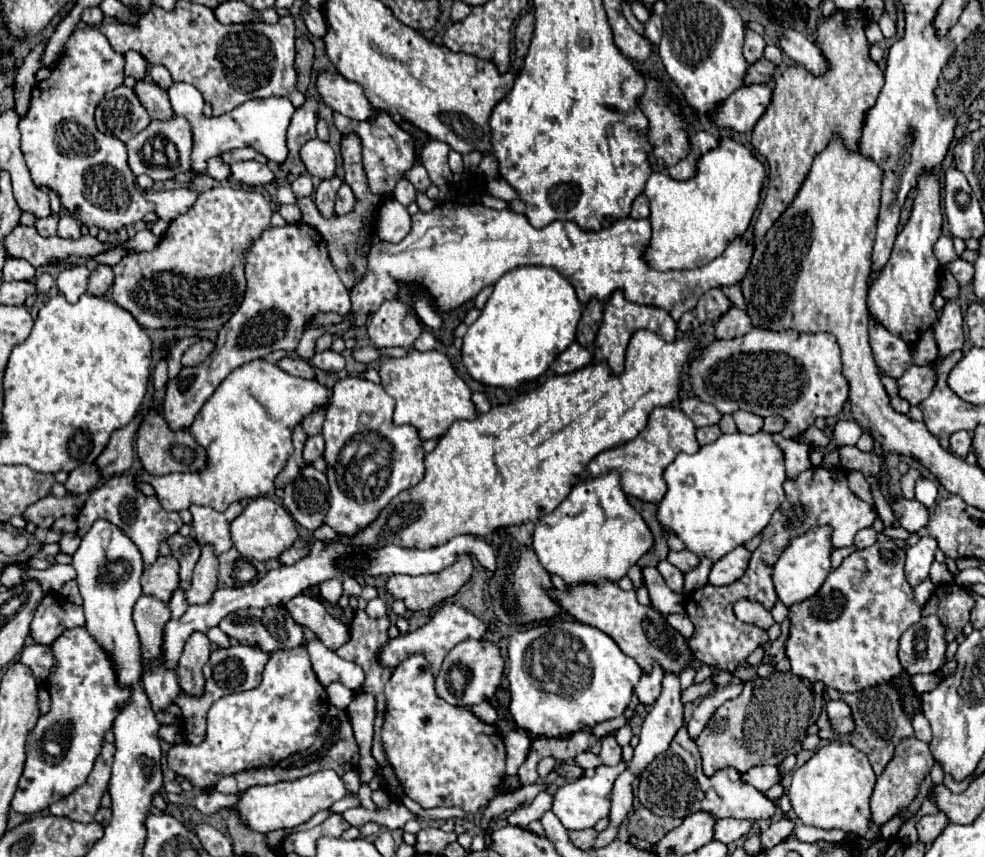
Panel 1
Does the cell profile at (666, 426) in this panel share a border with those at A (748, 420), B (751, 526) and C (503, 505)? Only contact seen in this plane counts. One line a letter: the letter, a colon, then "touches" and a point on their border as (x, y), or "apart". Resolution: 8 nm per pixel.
A: apart
B: touches (669, 464)
C: touches (627, 441)

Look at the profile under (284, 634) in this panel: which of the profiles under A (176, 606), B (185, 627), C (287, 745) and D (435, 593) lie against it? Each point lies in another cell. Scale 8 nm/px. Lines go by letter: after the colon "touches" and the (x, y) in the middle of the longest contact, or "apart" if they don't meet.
A: apart
B: touches (248, 608)
C: touches (287, 649)
D: apart

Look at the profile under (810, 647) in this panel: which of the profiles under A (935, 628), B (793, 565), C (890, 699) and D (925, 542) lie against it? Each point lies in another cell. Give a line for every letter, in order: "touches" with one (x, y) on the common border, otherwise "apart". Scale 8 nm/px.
A: touches (899, 639)
B: touches (812, 594)
C: touches (857, 691)
D: touches (903, 570)

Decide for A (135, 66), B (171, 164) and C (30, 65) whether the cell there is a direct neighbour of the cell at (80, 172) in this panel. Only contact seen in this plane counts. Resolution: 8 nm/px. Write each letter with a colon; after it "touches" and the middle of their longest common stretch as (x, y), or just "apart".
A: touches (124, 66)
B: touches (127, 161)
C: touches (29, 99)

